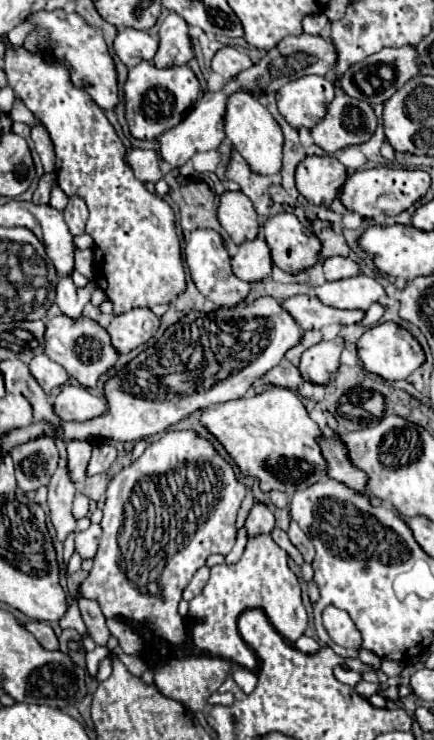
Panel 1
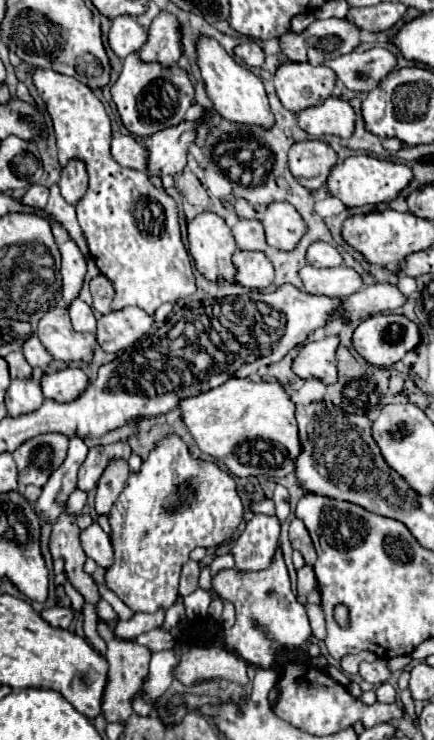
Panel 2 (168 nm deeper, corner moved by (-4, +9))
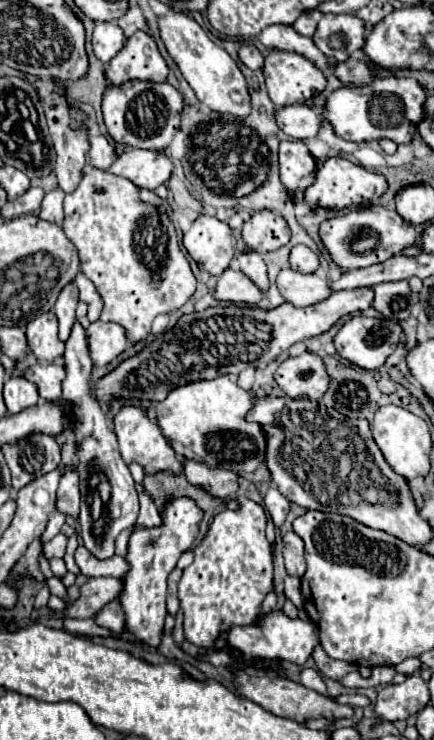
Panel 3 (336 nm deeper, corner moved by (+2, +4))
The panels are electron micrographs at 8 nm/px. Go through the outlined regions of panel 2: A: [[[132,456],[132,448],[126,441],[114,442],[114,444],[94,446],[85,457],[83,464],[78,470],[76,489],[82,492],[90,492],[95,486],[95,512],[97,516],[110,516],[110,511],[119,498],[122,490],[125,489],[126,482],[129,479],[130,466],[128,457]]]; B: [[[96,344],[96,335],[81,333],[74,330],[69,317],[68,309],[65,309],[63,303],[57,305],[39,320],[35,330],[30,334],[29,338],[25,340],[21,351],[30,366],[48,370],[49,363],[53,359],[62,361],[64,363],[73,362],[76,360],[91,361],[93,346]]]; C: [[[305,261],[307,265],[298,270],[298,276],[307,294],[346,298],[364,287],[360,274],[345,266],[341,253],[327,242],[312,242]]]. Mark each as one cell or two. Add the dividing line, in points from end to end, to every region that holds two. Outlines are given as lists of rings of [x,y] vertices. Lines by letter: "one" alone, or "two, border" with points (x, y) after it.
A: two, border (127, 459), (113, 457), (100, 473), (96, 485)
B: two, border (35, 330), (36, 336), (44, 349), (54, 358)
C: two, border (307, 264), (309, 263), (315, 267), (343, 265)

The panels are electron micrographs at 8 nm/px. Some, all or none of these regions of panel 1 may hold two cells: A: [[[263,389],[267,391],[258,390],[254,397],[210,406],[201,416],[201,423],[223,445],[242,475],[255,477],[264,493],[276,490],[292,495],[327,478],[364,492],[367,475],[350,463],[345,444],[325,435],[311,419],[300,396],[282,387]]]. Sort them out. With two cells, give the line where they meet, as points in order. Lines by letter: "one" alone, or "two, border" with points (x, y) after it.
A: two, border (325, 435), (318, 443), (328, 469), (328, 477)

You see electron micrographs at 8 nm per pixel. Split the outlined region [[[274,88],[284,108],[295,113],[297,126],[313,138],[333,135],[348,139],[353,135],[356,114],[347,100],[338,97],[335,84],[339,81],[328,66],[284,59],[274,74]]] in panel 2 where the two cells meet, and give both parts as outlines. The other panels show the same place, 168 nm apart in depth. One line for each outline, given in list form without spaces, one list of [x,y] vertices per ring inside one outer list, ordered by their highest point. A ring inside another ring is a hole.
[[[284,59],[279,64],[273,77],[274,88],[281,104],[293,113],[301,112],[311,106],[319,106],[327,98],[336,94],[336,90],[333,88],[335,88],[335,84],[337,86],[339,84],[336,74],[328,66],[313,65],[309,62],[300,63],[288,59]]]
[[[334,94],[319,106],[305,108],[295,113],[297,126],[313,138],[333,135],[348,139],[353,135],[356,114],[347,100]]]

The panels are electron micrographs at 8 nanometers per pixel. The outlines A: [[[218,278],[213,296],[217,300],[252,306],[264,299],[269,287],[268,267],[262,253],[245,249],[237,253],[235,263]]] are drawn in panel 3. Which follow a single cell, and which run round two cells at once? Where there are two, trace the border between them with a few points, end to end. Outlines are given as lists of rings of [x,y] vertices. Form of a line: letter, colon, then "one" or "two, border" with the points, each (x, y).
A: two, border (236, 266), (250, 278), (264, 292)

